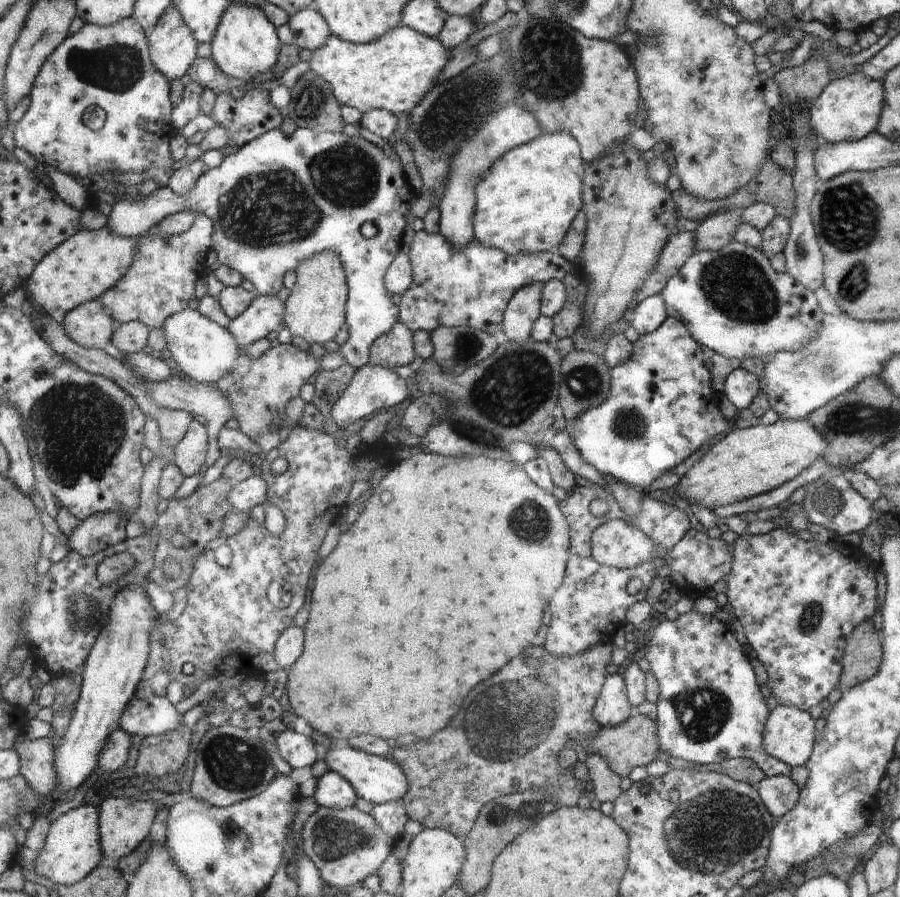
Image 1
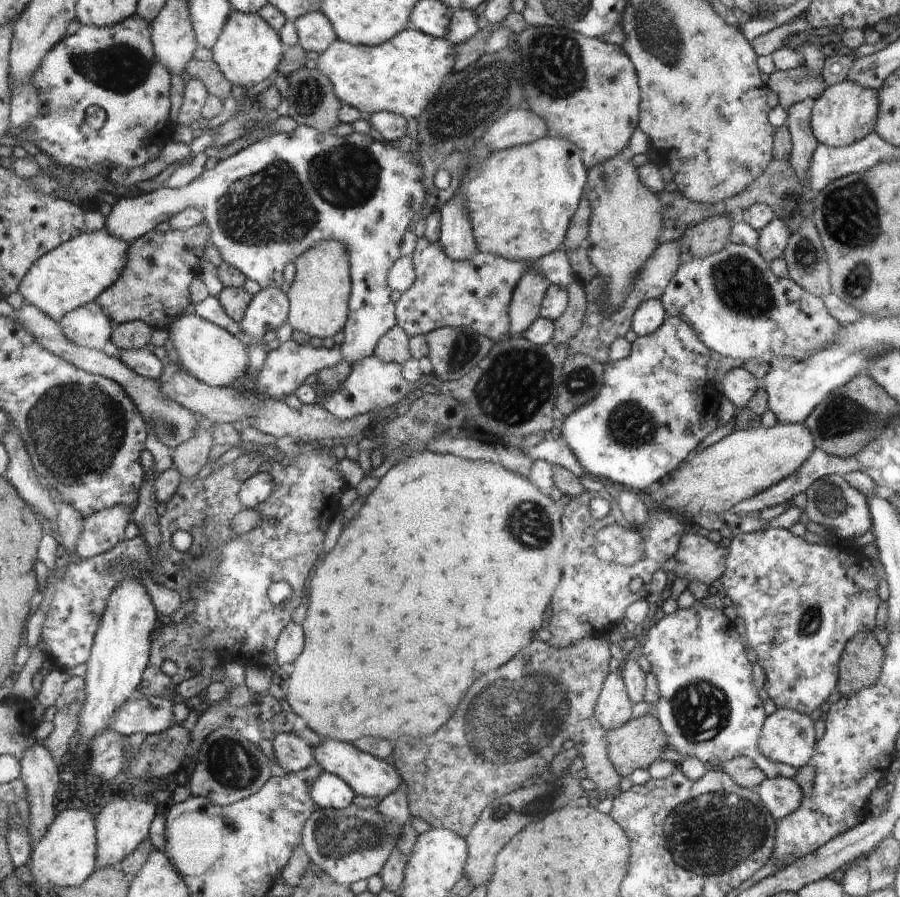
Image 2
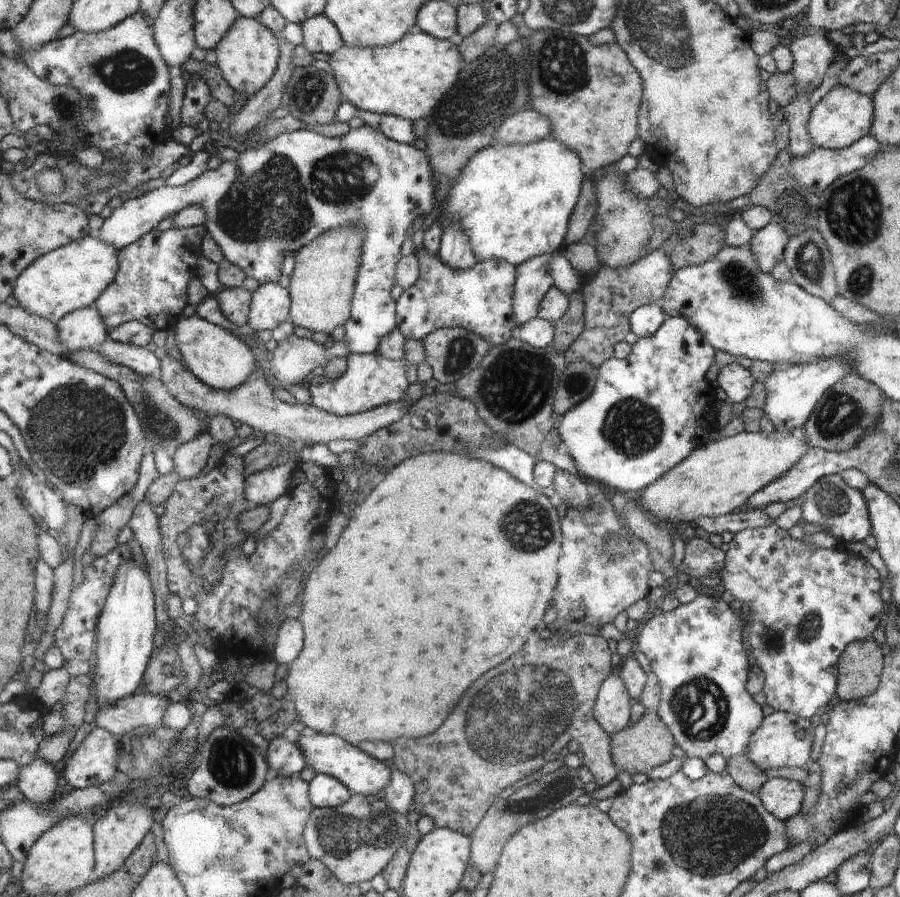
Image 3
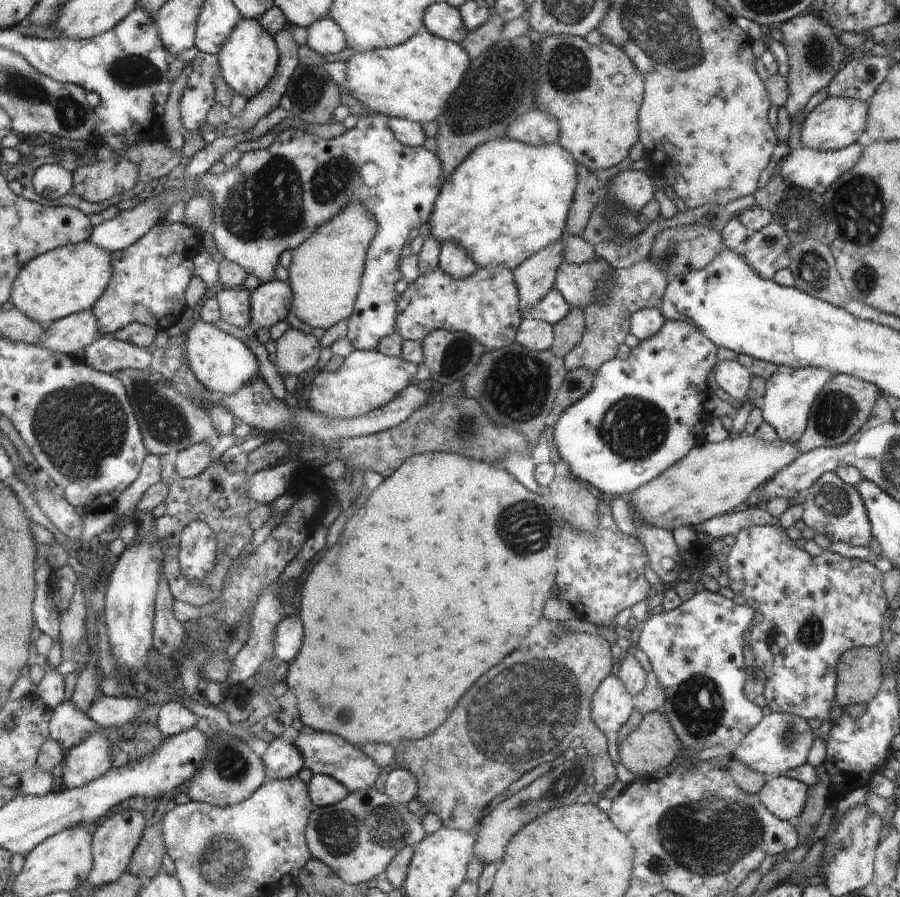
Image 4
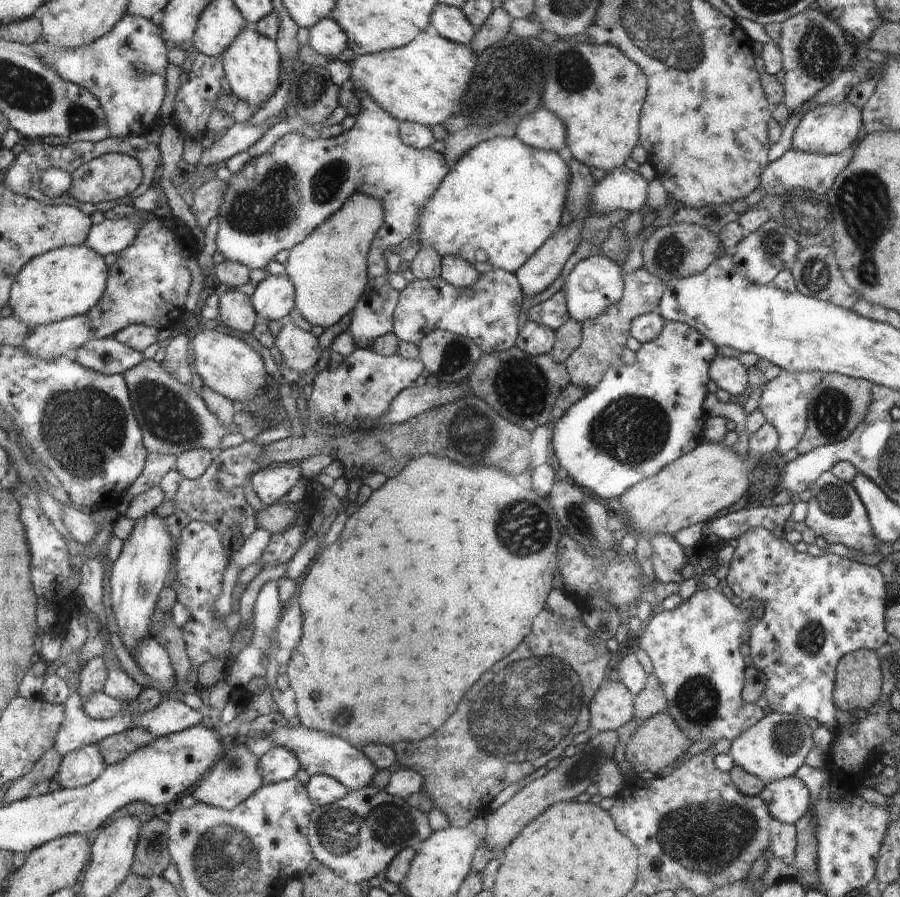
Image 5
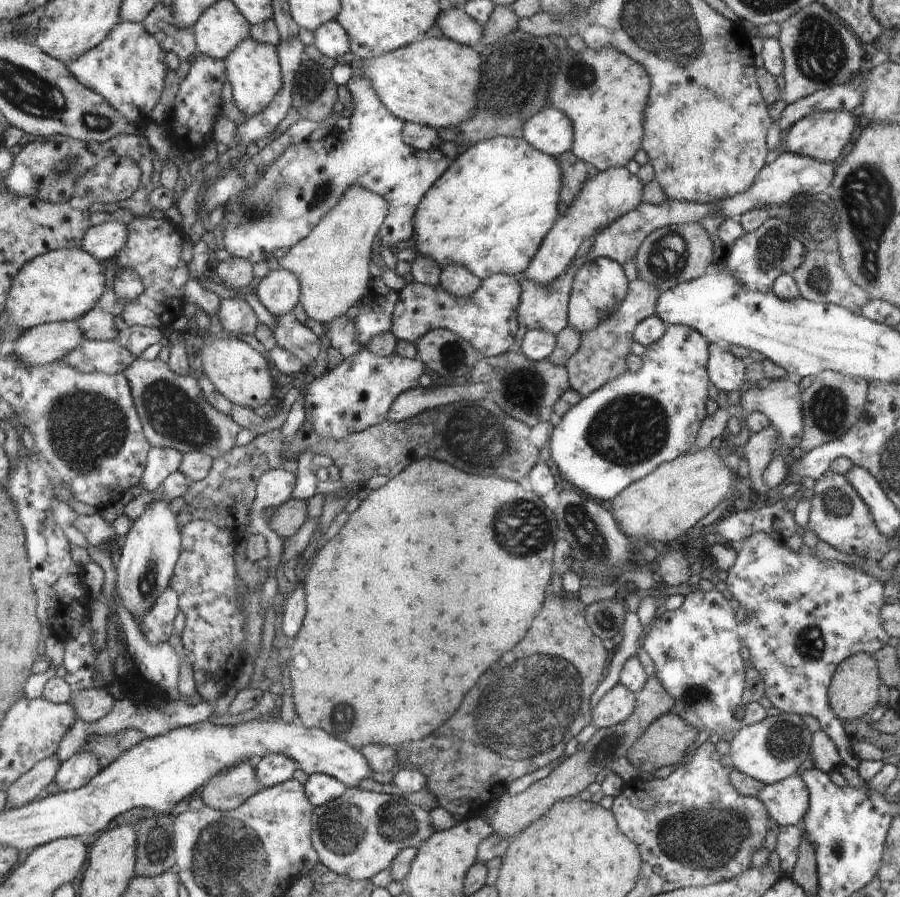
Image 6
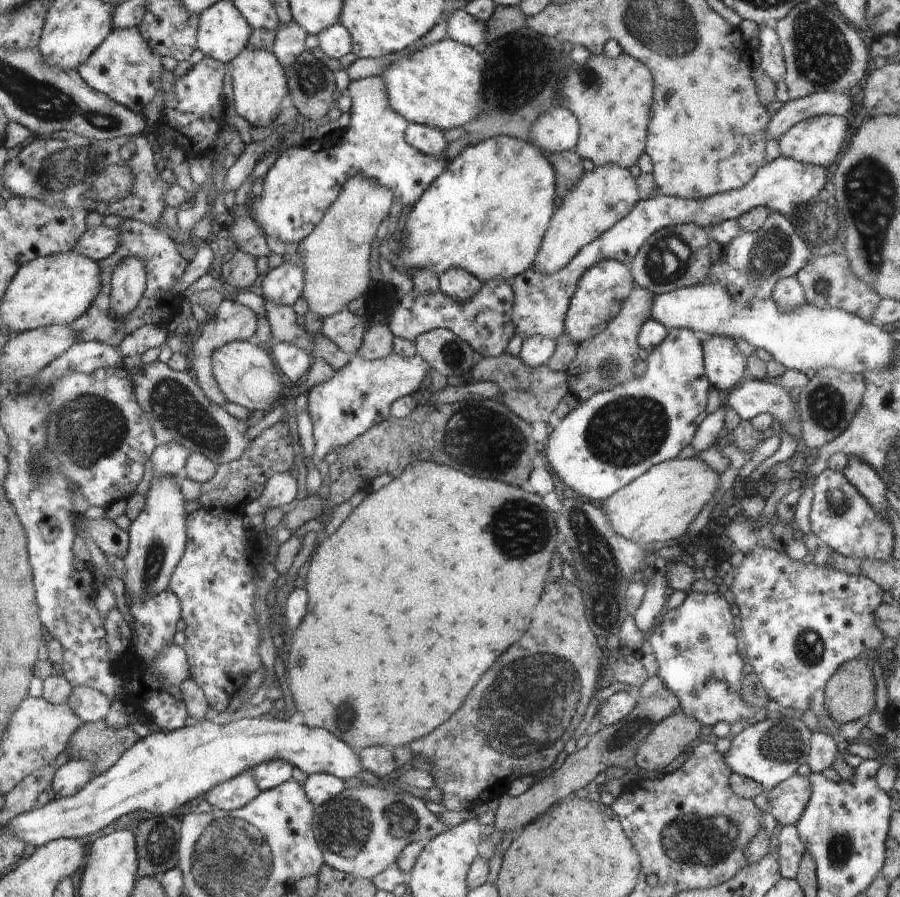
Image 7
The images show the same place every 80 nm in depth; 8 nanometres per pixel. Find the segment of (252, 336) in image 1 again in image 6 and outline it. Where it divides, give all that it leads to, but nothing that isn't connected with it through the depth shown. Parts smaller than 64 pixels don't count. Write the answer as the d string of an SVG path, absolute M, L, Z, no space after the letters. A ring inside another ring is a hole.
M284 269L270 271L258 286L260 303L276 317L291 312L301 299L301 282Z

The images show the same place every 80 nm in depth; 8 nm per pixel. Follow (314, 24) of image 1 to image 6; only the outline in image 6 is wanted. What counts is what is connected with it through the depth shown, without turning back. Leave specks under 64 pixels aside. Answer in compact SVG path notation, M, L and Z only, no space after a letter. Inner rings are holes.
M336 20L322 24L313 32L313 46L324 56L336 59L350 51L349 36Z

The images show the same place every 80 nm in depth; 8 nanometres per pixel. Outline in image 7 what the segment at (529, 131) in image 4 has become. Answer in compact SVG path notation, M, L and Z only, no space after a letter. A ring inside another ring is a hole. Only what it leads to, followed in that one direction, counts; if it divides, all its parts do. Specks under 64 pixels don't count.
M556 106L533 122L529 138L548 153L574 151L580 142L580 122L569 109Z

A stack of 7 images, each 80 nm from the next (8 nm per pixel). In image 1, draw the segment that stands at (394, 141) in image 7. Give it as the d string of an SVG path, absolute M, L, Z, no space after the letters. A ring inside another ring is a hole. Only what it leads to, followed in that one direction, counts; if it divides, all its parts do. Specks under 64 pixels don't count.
M299 127L290 136L283 133L280 129L276 129L268 131L264 135L260 135L258 139L246 143L244 146L238 148L236 152L231 153L227 158L224 158L221 165L204 173L204 176L198 181L197 187L189 193L186 193L185 196L174 192L168 185L164 185L143 199L126 199L118 202L113 207L113 211L109 216L108 225L122 236L140 237L141 235L150 233L154 226L158 226L158 224L161 225L169 216L175 215L176 213L184 210L204 213L205 215L208 215L215 224L216 232L214 235L214 249L217 251L219 262L222 265L236 269L243 278L250 280L260 295L277 295L278 291L283 287L283 276L285 272L288 272L289 270L296 271L296 268L304 263L306 259L313 258L314 255L318 255L322 251L335 252L345 266L349 285L348 310L346 311L348 339L341 346L339 351L342 353L342 356L344 356L345 362L357 369L368 363L374 342L376 342L380 336L384 335L385 332L392 330L399 317L400 310L399 308L396 308L396 304L392 304L390 294L388 294L388 290L384 287L384 280L382 280L382 278L384 278L388 266L390 266L393 260L397 258L396 254L400 252L398 248L400 248L402 232L404 232L404 228L406 228L406 214L408 214L412 202L416 200L414 191L415 190L410 188L410 184L408 184L408 180L406 180L406 176L404 176L401 160L396 155L387 155L381 147L370 143L370 141L367 141L360 135L349 137L342 133L316 133L311 129ZM364 222L372 222L372 224L377 227L377 233L374 237L366 238L360 233L360 227Z

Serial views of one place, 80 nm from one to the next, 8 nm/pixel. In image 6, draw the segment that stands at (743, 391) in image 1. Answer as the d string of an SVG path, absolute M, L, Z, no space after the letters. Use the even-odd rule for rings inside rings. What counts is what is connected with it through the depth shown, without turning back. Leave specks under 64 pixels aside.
M710 344L709 378L718 391L738 391L746 380L744 362L736 358L728 348Z

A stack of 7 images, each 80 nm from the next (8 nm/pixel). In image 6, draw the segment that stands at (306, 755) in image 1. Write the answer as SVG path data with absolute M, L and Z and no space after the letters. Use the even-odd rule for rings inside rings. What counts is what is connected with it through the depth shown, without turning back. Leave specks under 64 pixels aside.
M266 754L255 769L260 789L277 786L293 779L297 769L296 762L286 754Z

